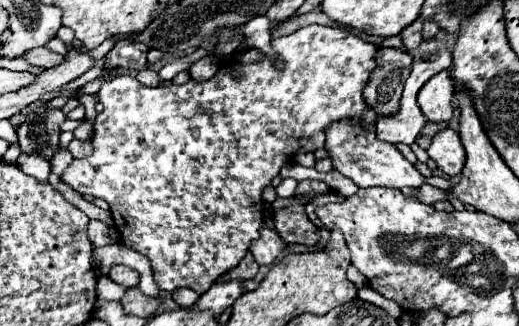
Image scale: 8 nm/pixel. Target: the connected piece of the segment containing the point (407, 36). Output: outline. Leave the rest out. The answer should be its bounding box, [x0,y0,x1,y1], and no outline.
[400,17,424,51]

